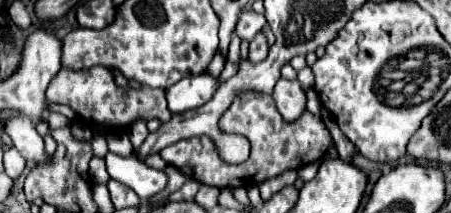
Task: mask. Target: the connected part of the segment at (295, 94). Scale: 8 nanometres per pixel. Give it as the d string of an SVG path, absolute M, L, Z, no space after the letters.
M279 79L275 89L273 89L273 99L277 103L279 113L287 119L293 121L297 119L303 111L305 111L305 91L301 89L299 81L287 81L287 79Z

